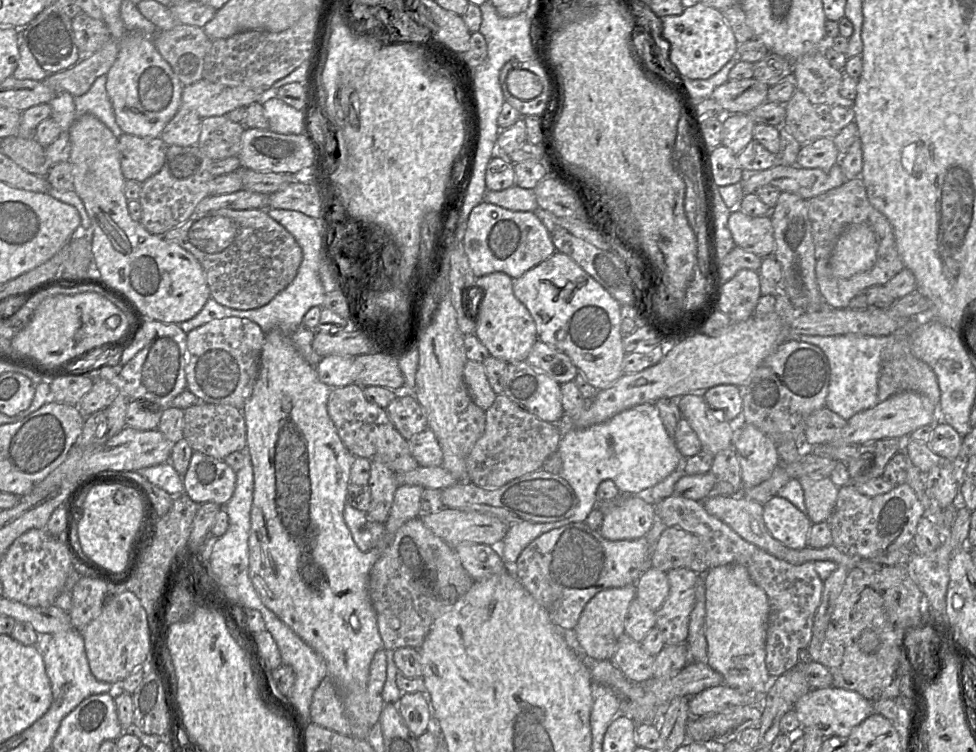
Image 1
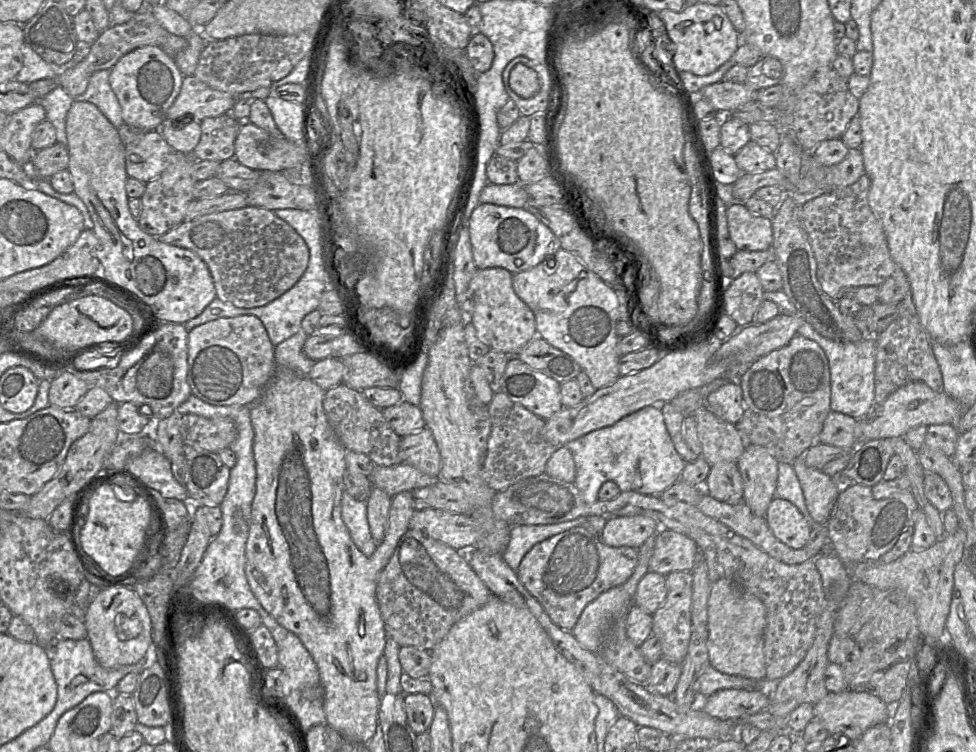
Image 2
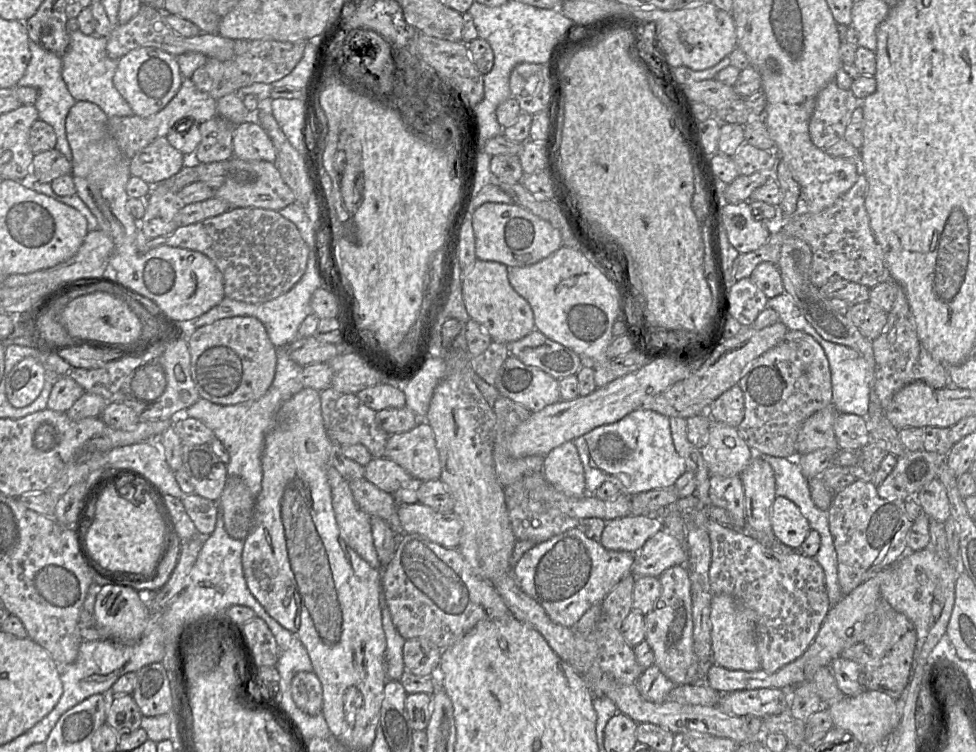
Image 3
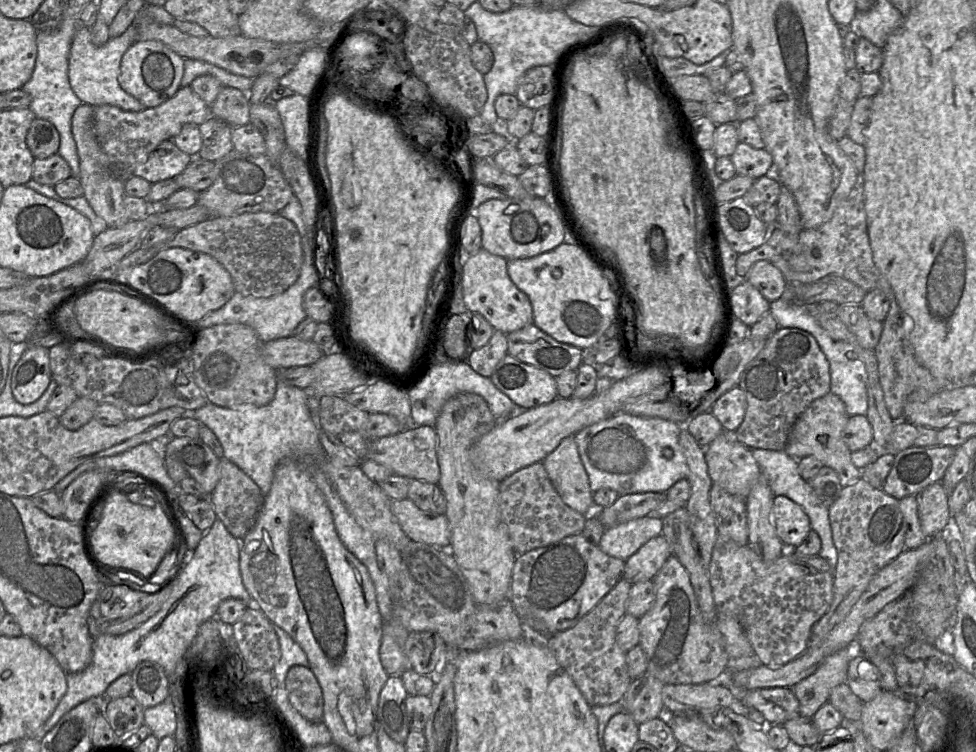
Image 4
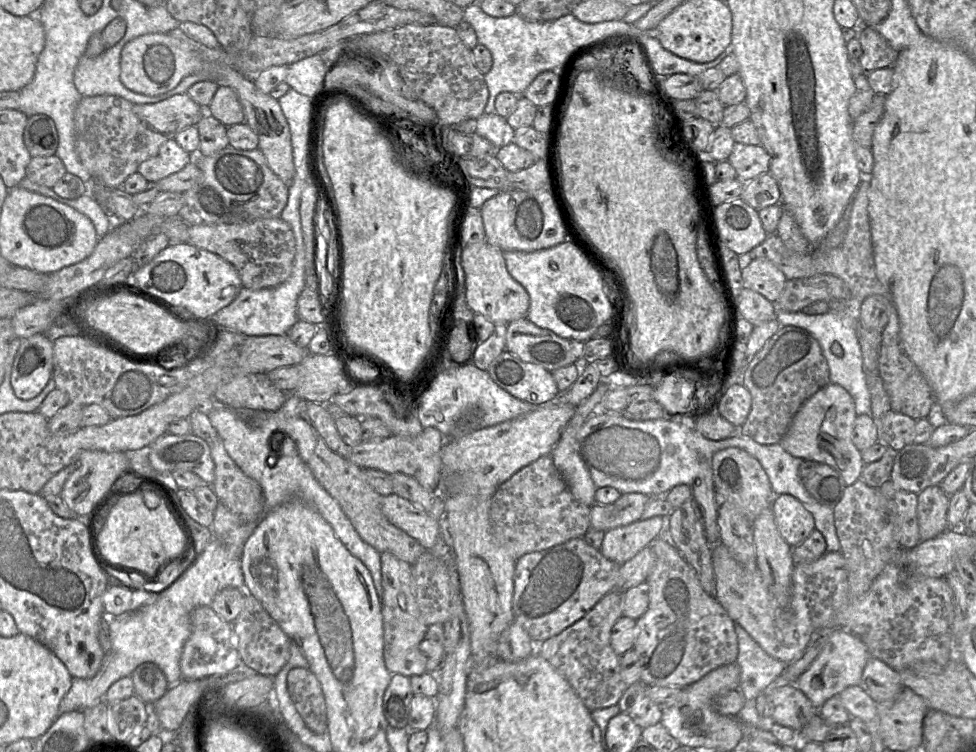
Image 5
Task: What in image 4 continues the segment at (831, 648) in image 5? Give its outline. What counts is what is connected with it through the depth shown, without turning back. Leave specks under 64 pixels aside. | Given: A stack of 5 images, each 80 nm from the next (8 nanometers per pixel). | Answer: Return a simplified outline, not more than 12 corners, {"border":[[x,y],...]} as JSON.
{"border":[[854,641],[792,687],[800,716],[812,718],[846,683]]}

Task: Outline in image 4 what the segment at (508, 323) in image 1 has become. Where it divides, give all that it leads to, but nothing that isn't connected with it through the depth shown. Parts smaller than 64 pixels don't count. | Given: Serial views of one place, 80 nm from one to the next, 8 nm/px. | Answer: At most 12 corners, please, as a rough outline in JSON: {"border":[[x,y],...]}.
{"border":[[481,248],[462,273],[466,307],[505,334],[533,324],[508,260]]}

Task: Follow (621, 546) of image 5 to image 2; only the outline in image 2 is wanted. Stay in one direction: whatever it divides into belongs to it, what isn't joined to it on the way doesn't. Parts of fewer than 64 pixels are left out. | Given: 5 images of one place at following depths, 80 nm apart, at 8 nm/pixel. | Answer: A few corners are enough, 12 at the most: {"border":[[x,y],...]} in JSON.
{"border":[[646,516],[607,520],[601,541],[639,549],[659,523]]}

